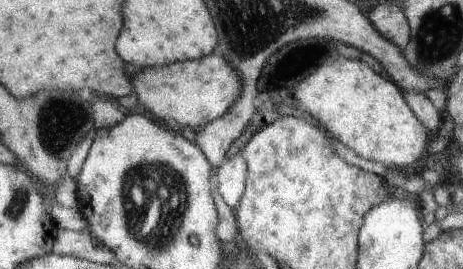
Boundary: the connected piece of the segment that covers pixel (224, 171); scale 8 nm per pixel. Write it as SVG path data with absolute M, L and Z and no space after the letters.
M239 153L225 158L216 169L216 191L224 203L233 211L238 207L242 192L245 188L247 174L245 161Z

